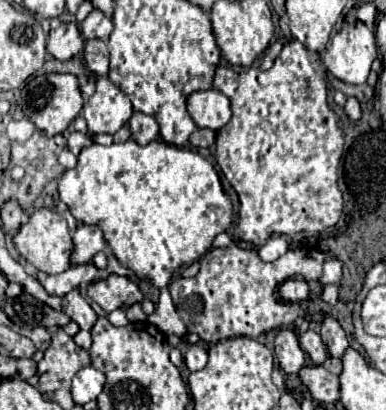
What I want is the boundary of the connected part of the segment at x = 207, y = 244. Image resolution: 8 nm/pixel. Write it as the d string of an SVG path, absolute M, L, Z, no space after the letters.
M135 140L115 142L111 146L93 144L83 148L77 166L63 174L59 182L59 198L69 206L69 212L79 222L93 224L103 230L105 242L123 266L131 268L139 276L147 276L159 288L159 301L155 312L149 316L149 322L163 334L175 334L179 338L187 336L189 332L179 320L168 290L171 274L179 266L189 266L199 260L211 248L213 238L229 228L233 216L231 200L223 192L213 166L197 150L177 148L161 140L149 142L147 146L139 146Z

